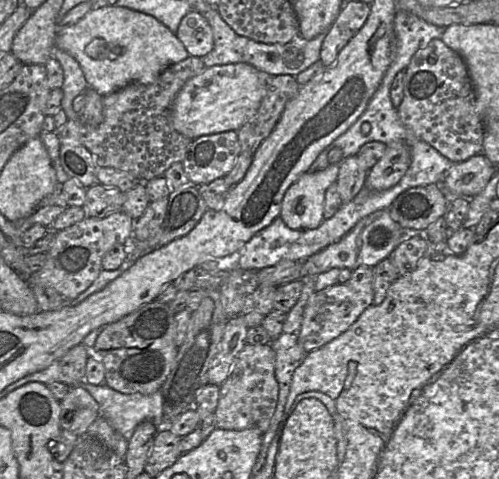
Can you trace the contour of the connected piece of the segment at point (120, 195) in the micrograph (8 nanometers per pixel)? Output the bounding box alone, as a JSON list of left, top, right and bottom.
[82,183,125,218]

